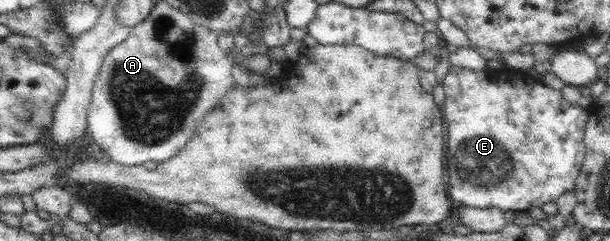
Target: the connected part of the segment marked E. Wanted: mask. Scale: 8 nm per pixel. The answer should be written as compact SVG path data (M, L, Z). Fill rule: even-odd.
M451 66L444 81L445 99L442 115L445 122L445 134L447 135L447 169L449 170L448 198L452 201L454 209L461 206L479 209L499 208L503 213L506 211L540 211L545 203L558 200L568 191L575 190L577 176L586 154L584 133L589 125L589 109L573 104L563 98L561 90L545 86L541 81L531 76L528 71L500 69L471 71L460 67Z

